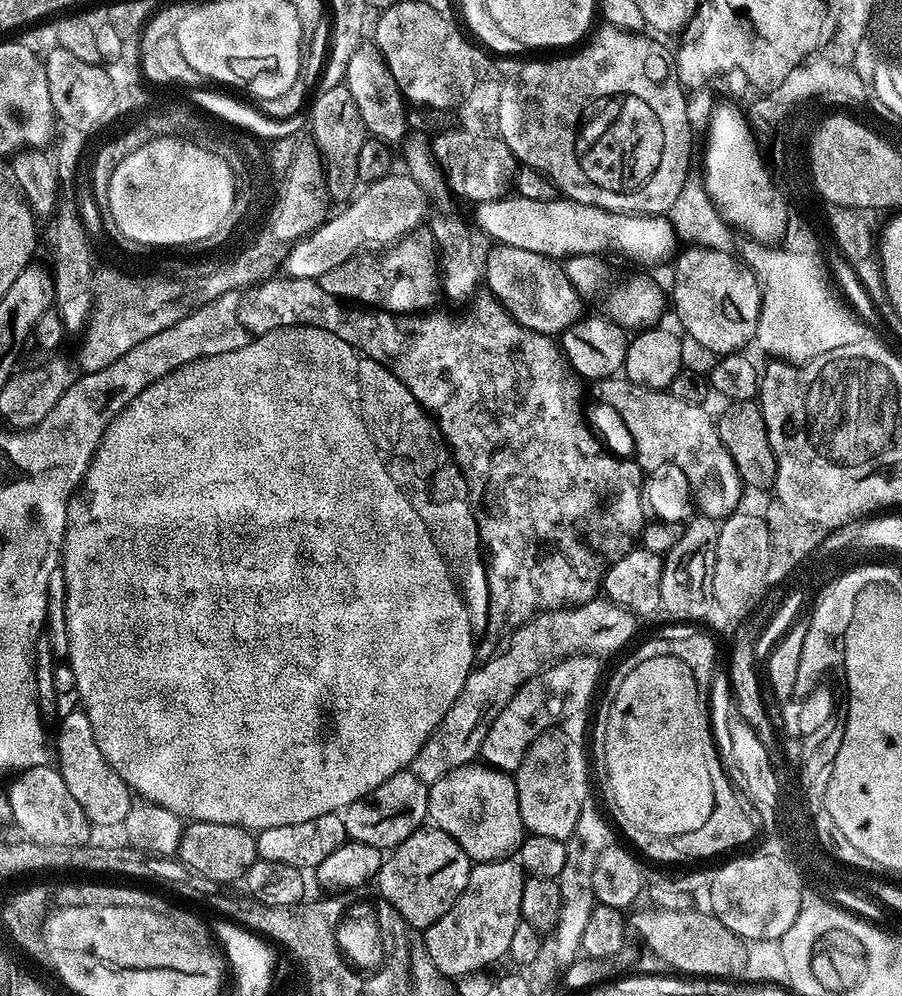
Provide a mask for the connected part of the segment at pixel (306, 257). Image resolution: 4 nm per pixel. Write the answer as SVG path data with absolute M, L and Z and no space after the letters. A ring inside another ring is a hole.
M393 174L369 184L345 207L349 207L345 212L325 220L319 228L289 249L283 271L294 278L319 281L326 270L334 270L334 266L342 266L342 262L357 255L361 251L359 248L367 244L391 246L419 229L423 225L420 223L424 220L424 204L424 192L407 174Z

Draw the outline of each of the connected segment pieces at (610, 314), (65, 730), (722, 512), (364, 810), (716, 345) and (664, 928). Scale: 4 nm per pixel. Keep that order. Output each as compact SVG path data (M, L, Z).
M571 257L568 262L568 277L580 299L595 311L625 330L643 330L657 325L667 309L668 300L664 291L650 278L640 274L630 274L606 264L601 257Z
M83 710L74 714L59 717L55 725L56 744L54 740L54 764L60 769L62 782L66 782L70 795L82 806L88 823L100 828L112 828L123 825L126 810L134 802L131 788L122 782L122 778L112 769L110 762L102 758L102 750L98 750L98 742L94 742L94 730L90 727L90 718L86 718Z
M627 378L599 381L598 388L601 402L613 408L617 418L624 423L636 447L635 463L645 473L653 472L663 464L678 466L678 470L686 474L686 482L690 482L695 507L717 522L741 507L740 495L745 495L746 489L740 483L734 458L730 458L726 446L722 446L713 417L705 414L701 405L682 402L682 398L674 398L668 390L632 384Z
M410 770L386 778L378 790L370 790L370 794L358 798L358 802L350 802L350 806L343 809L348 839L381 850L391 850L406 842L406 838L425 827L428 820L428 790L429 785L423 784Z
M695 246L683 250L675 257L672 294L670 290L670 304L676 307L683 335L694 338L720 358L739 353L756 339L762 291L759 278L747 264L737 257L736 261L731 251Z
M651 910L644 912L636 920L636 928L644 935L647 947L657 951L660 957L666 956L673 964L680 965L680 974L693 977L725 977L735 971L745 969L746 949L739 942L739 935L734 934L716 916L707 911L665 912Z

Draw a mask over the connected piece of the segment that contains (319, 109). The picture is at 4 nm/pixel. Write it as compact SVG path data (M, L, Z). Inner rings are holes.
M342 83L325 92L317 91L310 104L310 136L316 141L320 157L324 160L324 177L328 187L329 201L344 200L348 202L357 195L360 179L358 178L358 153L366 138L362 114L350 94L348 85ZM316 96L316 101L315 100Z

